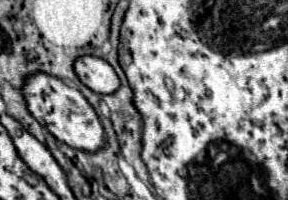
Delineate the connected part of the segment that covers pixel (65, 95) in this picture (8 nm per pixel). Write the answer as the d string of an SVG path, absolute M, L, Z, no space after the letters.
M35 72L35 76L29 76L23 84L23 98L27 102L27 110L31 112L31 116L39 124L43 124L59 142L65 142L71 148L87 152L95 152L105 146L103 126L95 110L89 106L89 102L77 88L67 86L63 80L51 74Z

